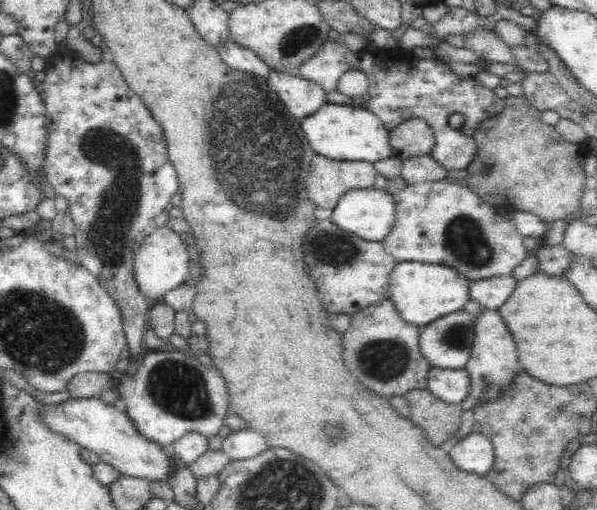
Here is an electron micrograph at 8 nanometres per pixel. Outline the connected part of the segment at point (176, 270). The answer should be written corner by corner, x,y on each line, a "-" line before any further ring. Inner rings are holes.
163,226
154,230
140,243
134,252
134,279
140,293
146,297
151,305
162,302
163,296
173,288
191,282
190,269
188,269
188,251
180,235
172,229

